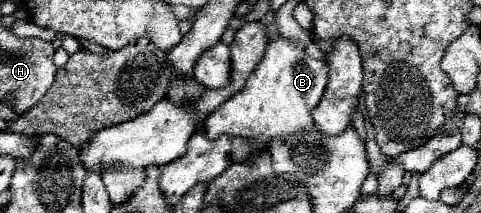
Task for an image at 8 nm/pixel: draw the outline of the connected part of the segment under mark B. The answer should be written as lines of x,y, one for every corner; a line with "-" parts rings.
277,35
267,47
257,69
247,79
245,87
225,101
215,113
205,119
207,137
239,135
255,139
255,153
267,149
275,137
291,137
297,131
309,131
311,109
319,103
327,85
327,65
321,59
309,59
307,51
297,47
291,39

